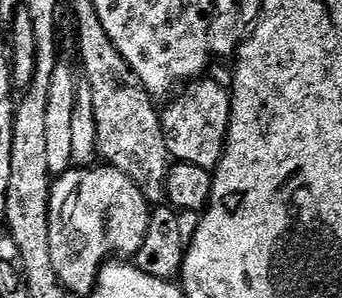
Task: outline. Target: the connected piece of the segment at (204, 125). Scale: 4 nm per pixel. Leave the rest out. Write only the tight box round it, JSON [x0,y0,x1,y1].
[160,77,232,172]

